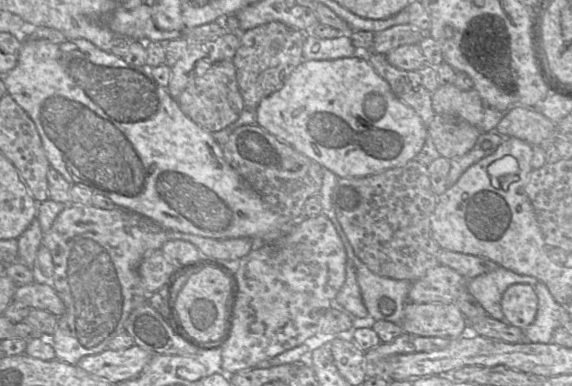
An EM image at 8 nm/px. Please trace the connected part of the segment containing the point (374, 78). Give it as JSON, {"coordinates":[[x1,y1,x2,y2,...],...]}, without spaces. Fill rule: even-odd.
{"coordinates":[[358,49,358,54,352,57,334,60,303,60,292,71,281,89,265,97,256,107,257,124,298,152,320,164,323,168,330,170,338,178,367,177,394,167,403,166,407,162,414,160,428,136,427,126,415,110,401,101,393,93,388,82,375,71,368,61,370,53,369,50]]}

